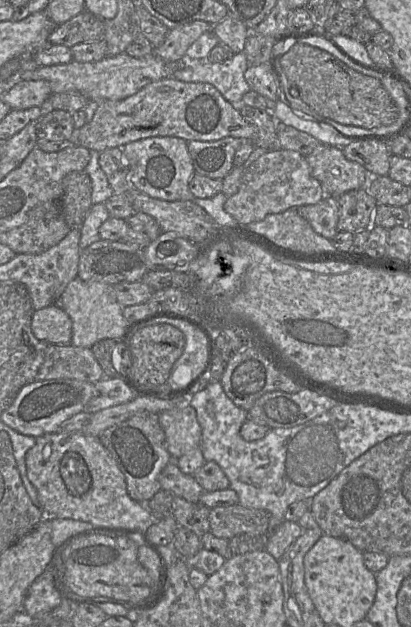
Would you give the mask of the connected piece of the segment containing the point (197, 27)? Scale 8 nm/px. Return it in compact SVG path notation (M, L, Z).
M198 20L170 29L165 41L160 46L154 47L154 54L167 63L181 64L191 44L202 34L210 31L212 26L205 21Z

